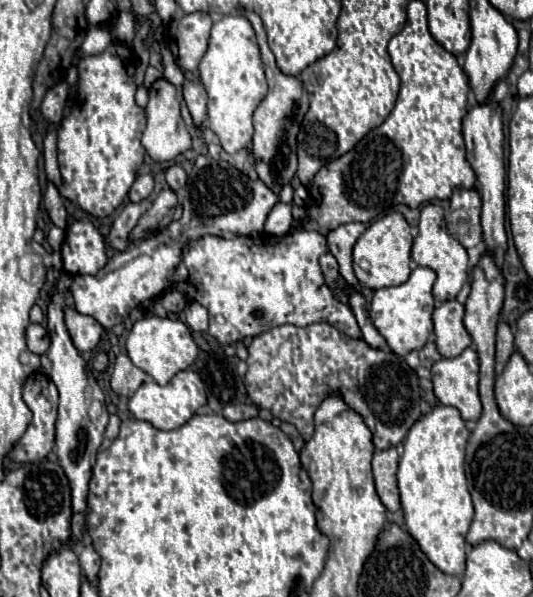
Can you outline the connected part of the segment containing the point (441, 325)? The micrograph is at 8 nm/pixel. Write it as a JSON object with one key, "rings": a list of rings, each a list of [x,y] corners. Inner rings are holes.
{"rings":[[[445,301],[433,313],[437,349],[443,357],[457,357],[471,345],[471,335],[463,325],[465,307],[459,301]]]}

